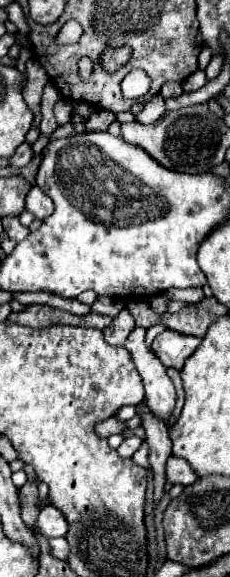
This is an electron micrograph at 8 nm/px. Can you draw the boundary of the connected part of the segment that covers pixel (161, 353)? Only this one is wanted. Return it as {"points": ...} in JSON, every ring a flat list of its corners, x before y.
{"points":[[166,329,152,341,152,349,166,367,182,369,184,361,198,349,202,339]]}

